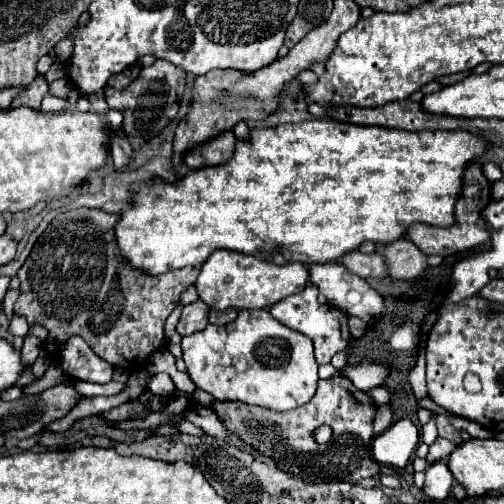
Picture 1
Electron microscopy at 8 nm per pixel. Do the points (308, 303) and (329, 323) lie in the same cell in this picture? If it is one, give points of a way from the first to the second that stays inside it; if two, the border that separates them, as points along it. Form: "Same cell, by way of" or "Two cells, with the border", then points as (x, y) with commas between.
Same cell, by way of (316, 318)

